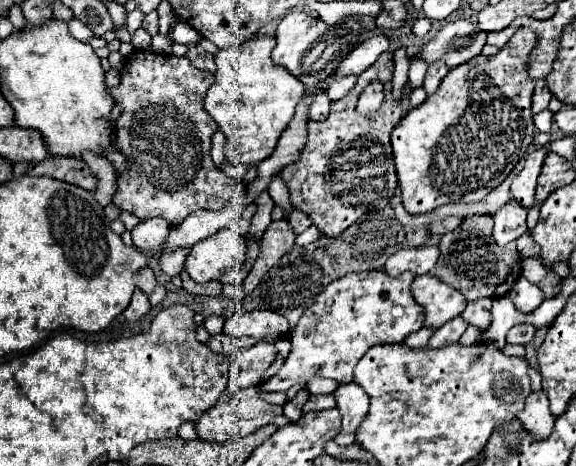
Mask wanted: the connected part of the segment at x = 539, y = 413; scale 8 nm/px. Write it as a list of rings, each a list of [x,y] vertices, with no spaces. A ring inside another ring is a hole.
[[[543,391],[531,393],[529,399],[527,399],[527,403],[525,403],[525,409],[517,415],[517,419],[521,421],[521,425],[525,427],[525,431],[535,441],[547,439],[551,435],[553,423],[555,423],[555,417],[549,411],[547,395]]]

